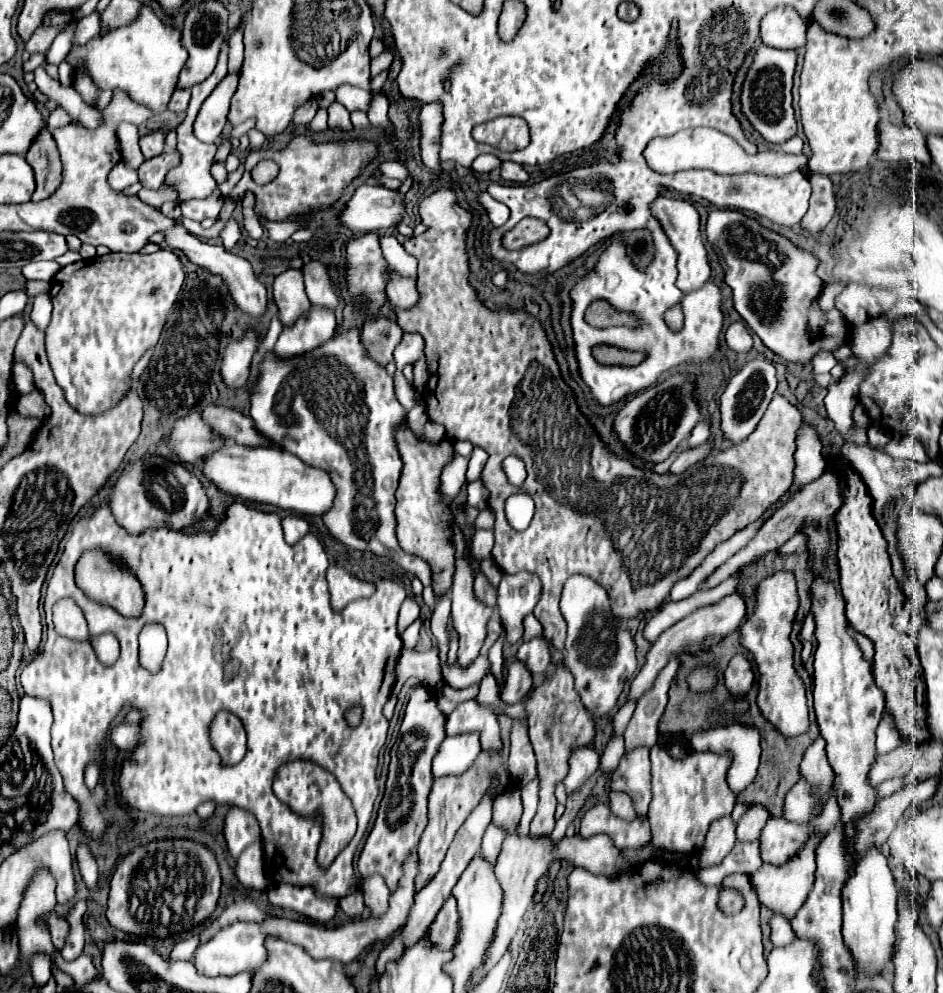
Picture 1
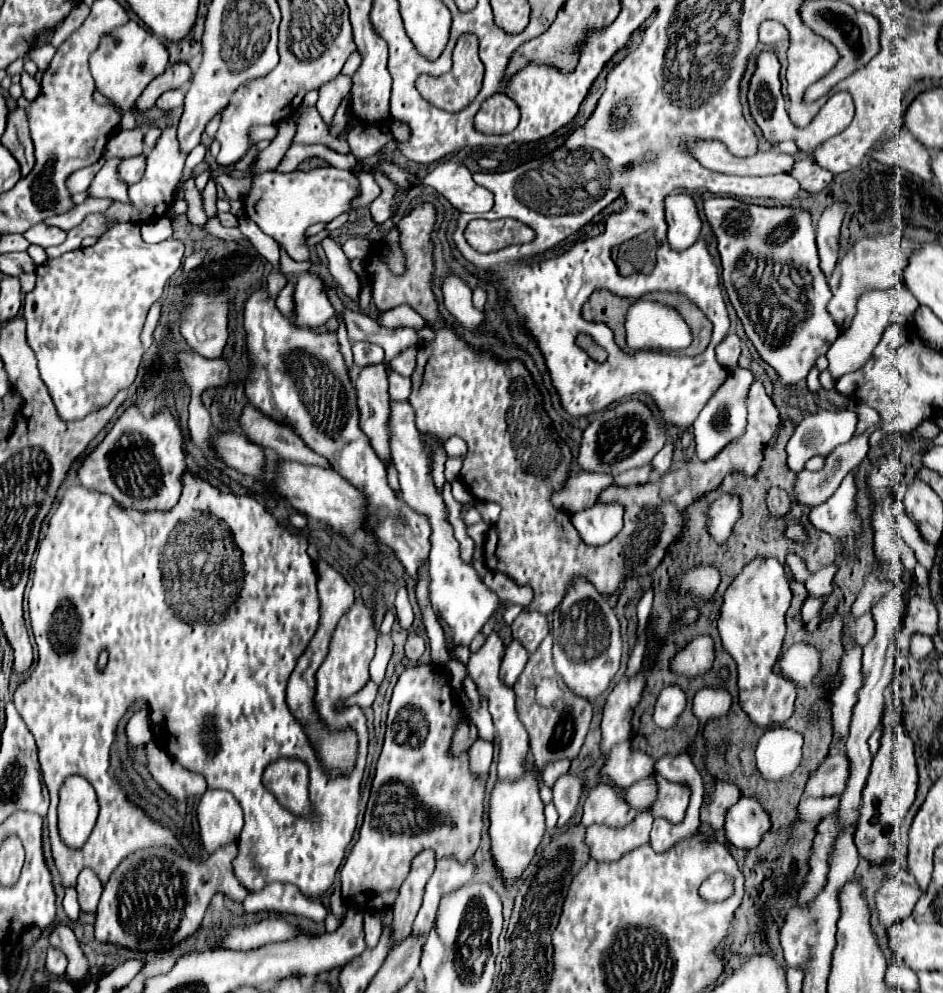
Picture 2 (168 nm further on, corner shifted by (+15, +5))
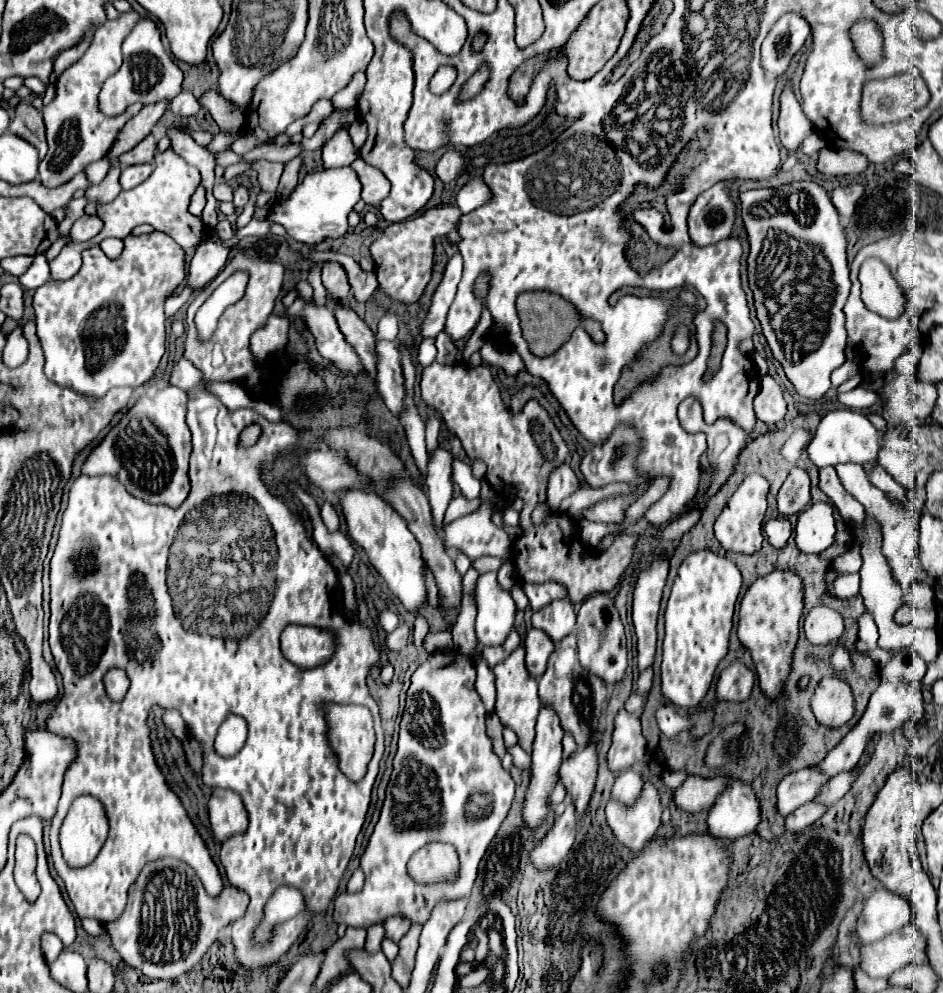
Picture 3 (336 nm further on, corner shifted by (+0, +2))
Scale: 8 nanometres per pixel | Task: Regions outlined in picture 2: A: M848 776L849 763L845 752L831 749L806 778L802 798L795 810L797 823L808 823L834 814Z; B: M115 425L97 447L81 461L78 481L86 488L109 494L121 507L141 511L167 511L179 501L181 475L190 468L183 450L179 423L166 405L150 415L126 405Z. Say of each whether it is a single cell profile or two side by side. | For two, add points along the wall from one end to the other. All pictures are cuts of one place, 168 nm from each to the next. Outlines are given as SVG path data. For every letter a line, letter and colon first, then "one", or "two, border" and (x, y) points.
A: two, border (839, 796), (820, 796), (802, 798)
B: one

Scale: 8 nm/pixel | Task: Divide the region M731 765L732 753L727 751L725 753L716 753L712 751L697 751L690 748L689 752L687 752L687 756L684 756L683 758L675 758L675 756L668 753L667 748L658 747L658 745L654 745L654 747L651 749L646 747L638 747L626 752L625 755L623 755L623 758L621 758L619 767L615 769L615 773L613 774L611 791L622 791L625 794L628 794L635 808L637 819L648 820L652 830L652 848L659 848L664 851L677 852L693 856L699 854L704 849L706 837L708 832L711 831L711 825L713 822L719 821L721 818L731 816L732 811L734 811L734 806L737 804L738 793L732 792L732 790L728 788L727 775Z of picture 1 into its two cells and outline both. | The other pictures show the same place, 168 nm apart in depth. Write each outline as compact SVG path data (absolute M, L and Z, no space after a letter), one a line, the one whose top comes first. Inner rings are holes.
M654 745L650 759L653 796L647 820L652 830L652 848L689 856L699 854L713 822L731 816L737 804L738 793L728 788L727 781L732 753L690 748L687 756L675 758L667 748Z
M634 748L623 755L619 767L613 774L611 791L622 791L628 794L637 819L647 819L653 796L649 748Z

